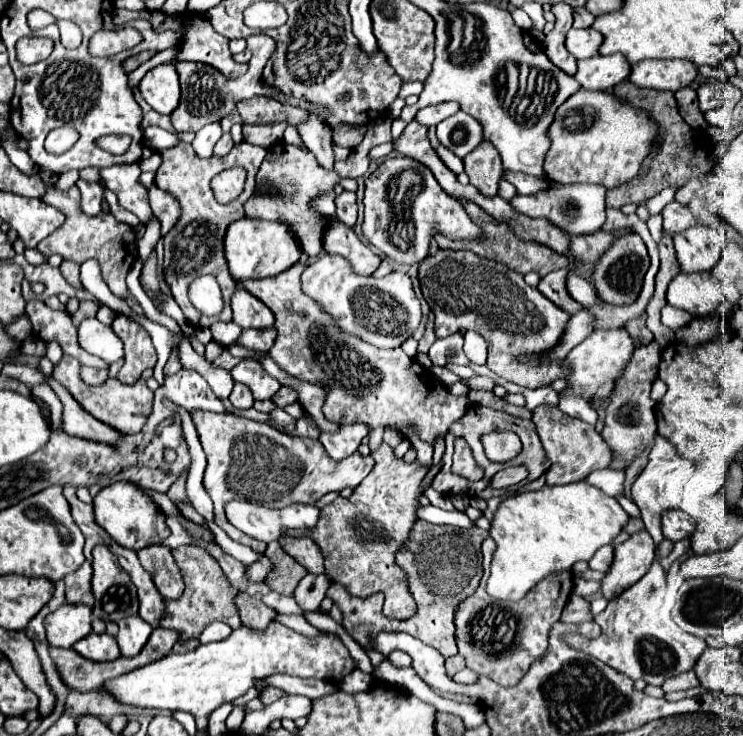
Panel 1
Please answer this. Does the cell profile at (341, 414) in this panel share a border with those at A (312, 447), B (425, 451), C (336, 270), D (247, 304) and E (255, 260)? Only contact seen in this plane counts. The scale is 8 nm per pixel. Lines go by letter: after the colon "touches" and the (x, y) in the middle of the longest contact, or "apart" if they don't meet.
A: apart
B: touches (419, 438)
C: touches (333, 320)
D: touches (261, 301)
E: touches (269, 276)

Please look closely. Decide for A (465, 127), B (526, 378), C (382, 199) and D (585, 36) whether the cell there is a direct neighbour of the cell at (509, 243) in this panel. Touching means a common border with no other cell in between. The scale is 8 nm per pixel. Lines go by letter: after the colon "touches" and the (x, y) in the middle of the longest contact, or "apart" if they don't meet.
A: apart
B: touches (483, 257)
C: touches (471, 221)
D: apart

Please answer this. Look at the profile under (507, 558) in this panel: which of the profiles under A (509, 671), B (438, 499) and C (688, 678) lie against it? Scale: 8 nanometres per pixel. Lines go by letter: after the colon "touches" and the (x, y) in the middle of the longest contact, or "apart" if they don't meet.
A: touches (526, 593)
B: apart
C: apart

